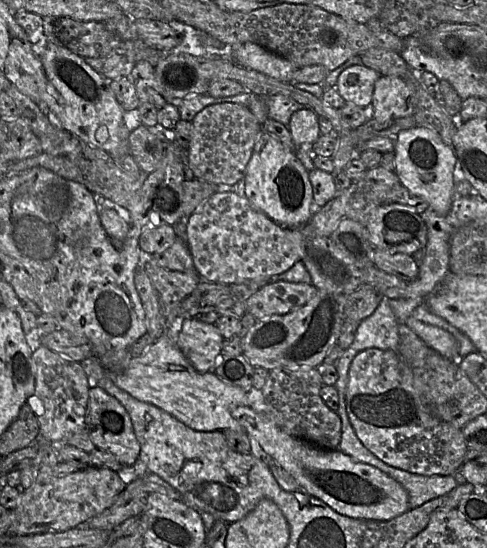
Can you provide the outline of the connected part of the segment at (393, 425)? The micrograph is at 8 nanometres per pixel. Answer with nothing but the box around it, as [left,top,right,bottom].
[346,348,468,476]

